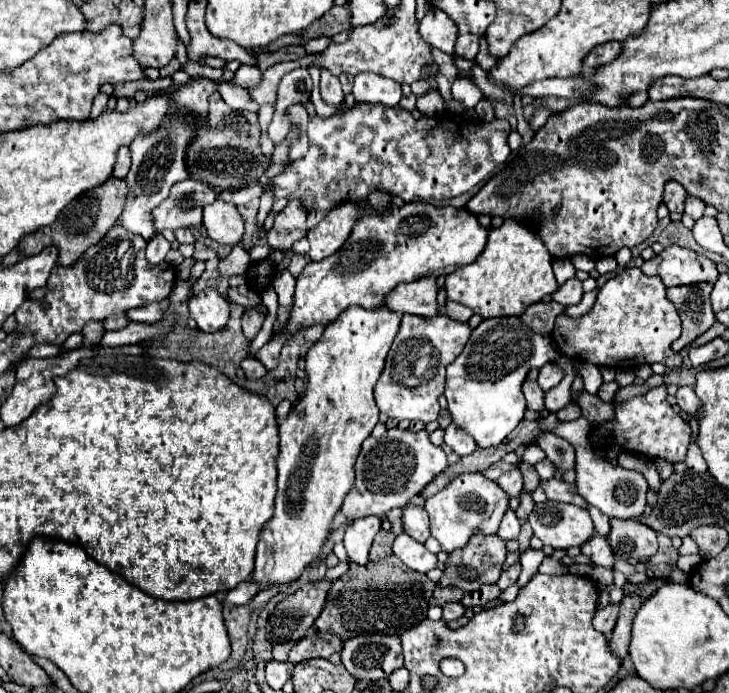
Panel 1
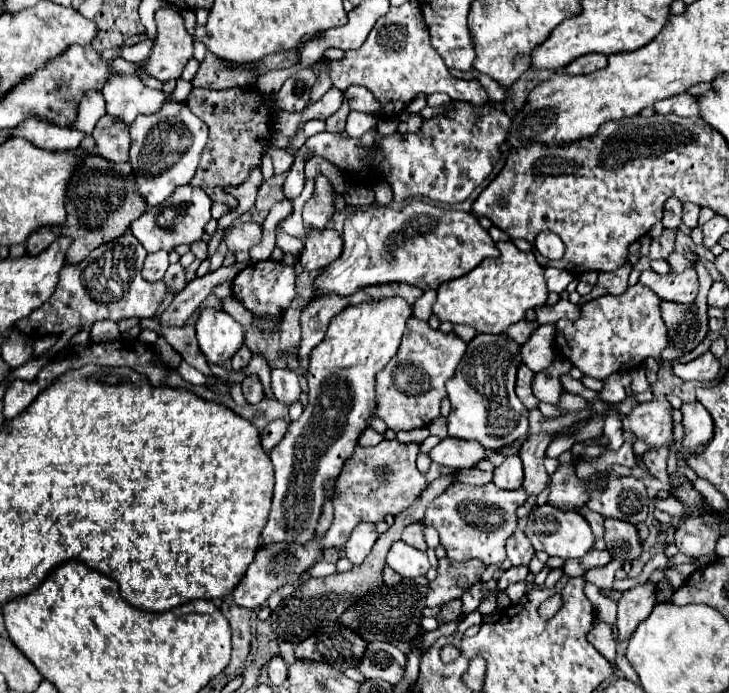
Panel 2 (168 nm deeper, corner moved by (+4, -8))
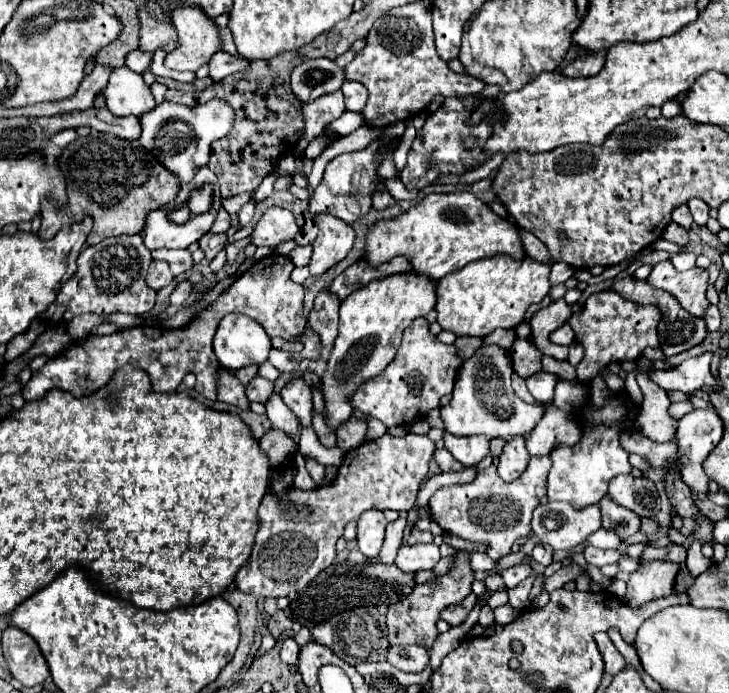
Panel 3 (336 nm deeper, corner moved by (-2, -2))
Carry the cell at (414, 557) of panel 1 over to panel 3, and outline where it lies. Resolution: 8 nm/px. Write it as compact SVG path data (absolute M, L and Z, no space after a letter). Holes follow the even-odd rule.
M415 544L403 546L395 558L395 564L403 572L419 572L431 570L439 562L439 546L435 544Z

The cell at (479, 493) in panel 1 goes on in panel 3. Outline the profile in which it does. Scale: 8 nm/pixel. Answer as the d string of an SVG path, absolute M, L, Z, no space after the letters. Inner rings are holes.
M531 456L527 470L513 482L503 482L495 466L481 470L473 482L455 484L439 488L431 500L433 520L449 534L455 534L471 542L487 542L489 556L499 560L511 552L517 538L531 534L531 514L539 506L539 500L547 494L547 470L551 468L551 458Z

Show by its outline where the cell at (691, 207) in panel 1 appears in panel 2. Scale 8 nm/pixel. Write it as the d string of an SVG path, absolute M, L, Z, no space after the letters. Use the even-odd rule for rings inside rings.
M683 204L683 224L687 228L695 228L697 226L697 218L699 218L699 206L697 204Z

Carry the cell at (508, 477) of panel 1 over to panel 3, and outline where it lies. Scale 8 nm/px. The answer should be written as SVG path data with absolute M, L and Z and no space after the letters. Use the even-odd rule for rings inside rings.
M523 436L509 438L503 446L501 456L499 456L499 464L497 464L499 476L505 482L511 482L511 480L519 478L523 474L523 470L527 468L527 458L531 458L531 456L525 448L525 438Z

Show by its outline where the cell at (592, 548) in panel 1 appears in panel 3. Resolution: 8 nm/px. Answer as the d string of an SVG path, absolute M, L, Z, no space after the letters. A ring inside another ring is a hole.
M587 546L585 548L585 558L587 558L589 564L601 568L605 564L615 564L621 558L621 552L619 550L601 550L601 548Z

